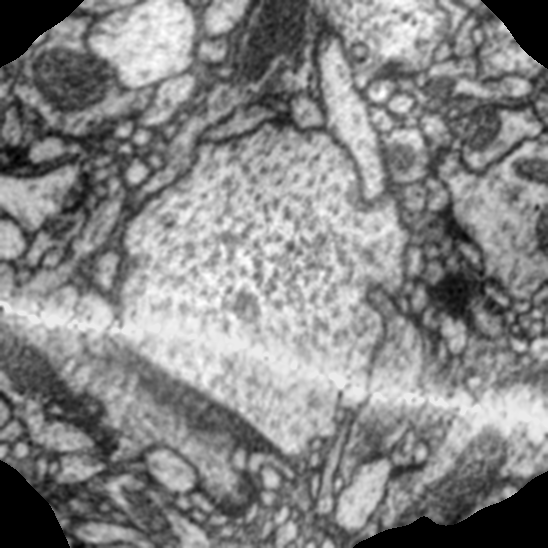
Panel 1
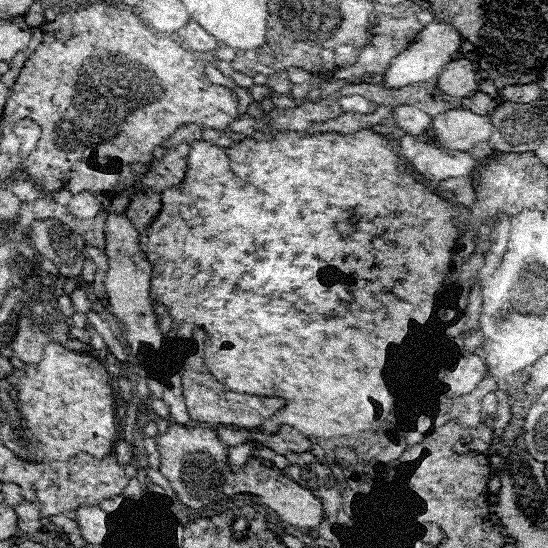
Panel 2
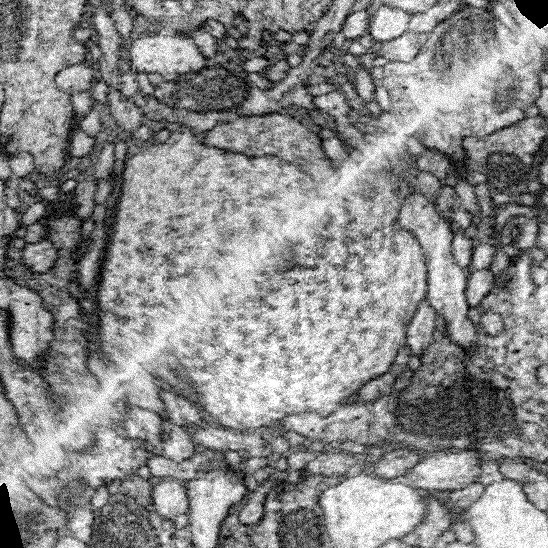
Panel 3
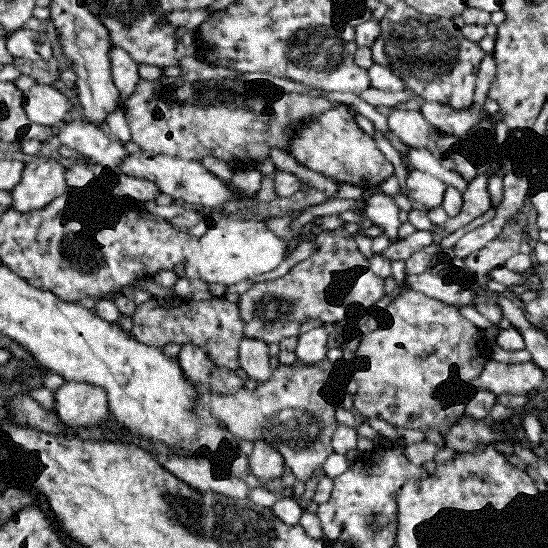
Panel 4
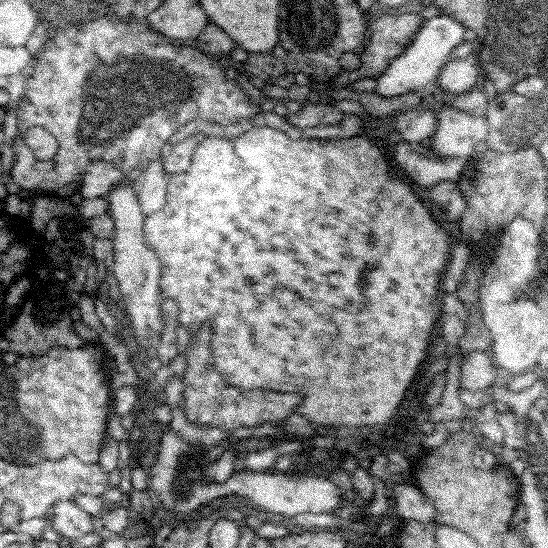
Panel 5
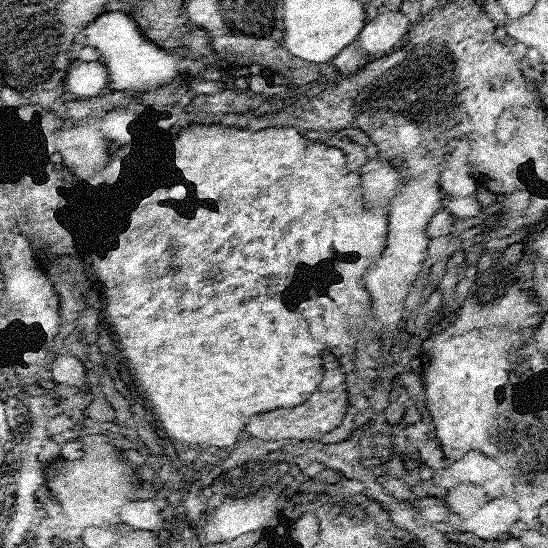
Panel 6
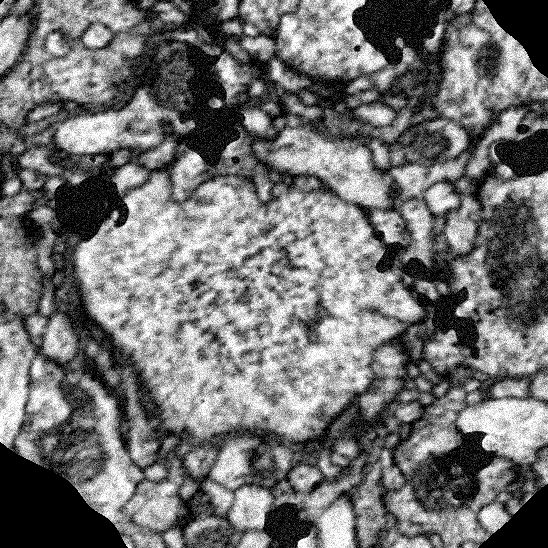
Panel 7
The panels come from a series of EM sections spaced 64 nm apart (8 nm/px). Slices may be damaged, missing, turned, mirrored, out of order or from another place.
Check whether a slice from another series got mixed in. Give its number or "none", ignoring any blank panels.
4

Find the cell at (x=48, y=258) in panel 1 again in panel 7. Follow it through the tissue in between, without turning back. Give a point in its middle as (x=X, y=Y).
(x=305, y=478)

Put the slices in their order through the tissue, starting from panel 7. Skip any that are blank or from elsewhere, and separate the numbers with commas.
7, 2, 5, 6, 3, 1

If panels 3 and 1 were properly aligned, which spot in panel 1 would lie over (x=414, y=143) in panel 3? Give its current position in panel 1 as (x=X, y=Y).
(x=443, y=226)

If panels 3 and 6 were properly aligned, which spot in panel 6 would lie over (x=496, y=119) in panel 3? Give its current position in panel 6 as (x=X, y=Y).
(x=496, y=333)

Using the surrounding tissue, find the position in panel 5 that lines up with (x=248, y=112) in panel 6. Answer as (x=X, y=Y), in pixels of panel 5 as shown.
(x=303, y=121)

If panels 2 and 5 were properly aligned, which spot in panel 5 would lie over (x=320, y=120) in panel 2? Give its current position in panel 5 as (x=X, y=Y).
(x=318, y=124)

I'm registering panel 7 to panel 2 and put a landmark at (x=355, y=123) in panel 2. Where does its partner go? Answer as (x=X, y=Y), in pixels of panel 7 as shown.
(x=330, y=434)

